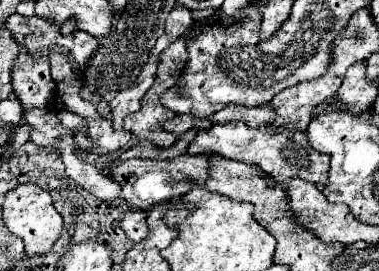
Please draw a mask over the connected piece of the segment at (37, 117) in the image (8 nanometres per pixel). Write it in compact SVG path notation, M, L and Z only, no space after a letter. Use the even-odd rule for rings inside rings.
M48 107L30 109L24 115L26 115L26 123L34 129L34 133L30 133L30 141L36 143L38 147L52 147L54 137L66 135L66 129L60 123L56 125L56 117ZM36 137L42 137L42 139L36 139Z

